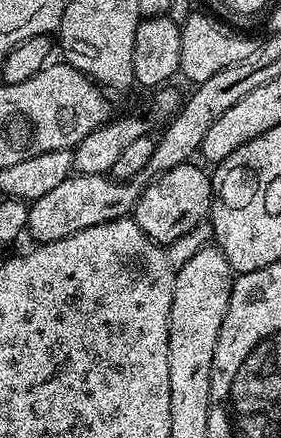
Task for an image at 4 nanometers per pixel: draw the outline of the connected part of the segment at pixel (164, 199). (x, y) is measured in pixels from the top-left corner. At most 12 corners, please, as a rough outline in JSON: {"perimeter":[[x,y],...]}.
{"perimeter":[[195,163],[141,191],[133,219],[168,246],[208,220],[213,181]]}

